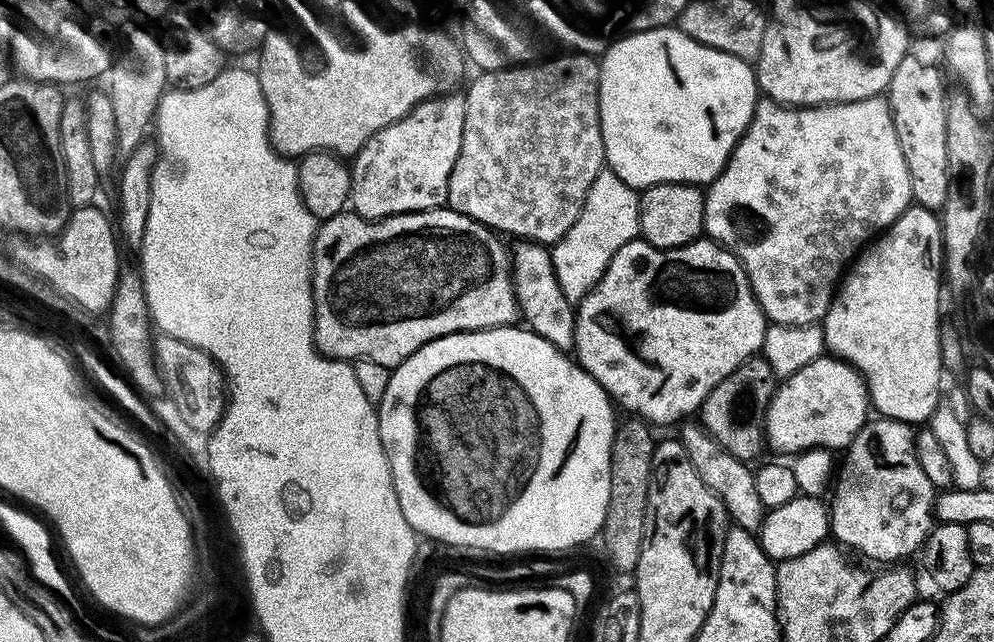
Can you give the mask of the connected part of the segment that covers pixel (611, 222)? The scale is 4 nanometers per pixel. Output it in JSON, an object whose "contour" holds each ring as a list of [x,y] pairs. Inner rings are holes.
{"contour":[[[605,170],[594,178],[590,190],[586,194],[586,202],[570,230],[558,243],[551,245],[552,265],[554,274],[558,278],[558,286],[562,286],[562,294],[573,302],[583,300],[584,296],[595,284],[600,281],[606,266],[610,266],[610,258],[626,246],[626,242],[637,239],[640,236],[640,197],[637,189],[631,188],[622,178],[618,178],[611,170]]]}

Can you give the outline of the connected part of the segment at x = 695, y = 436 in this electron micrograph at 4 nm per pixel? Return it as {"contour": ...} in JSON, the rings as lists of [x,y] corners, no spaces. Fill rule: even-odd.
{"contour":[[[685,423],[685,428],[678,433],[678,439],[684,445],[686,454],[690,454],[690,462],[694,462],[698,478],[702,478],[702,482],[706,482],[706,486],[710,486],[710,490],[714,490],[714,494],[720,497],[724,509],[728,511],[729,521],[735,527],[744,528],[753,534],[759,533],[766,510],[762,506],[762,498],[758,498],[758,489],[754,486],[755,471],[745,461],[725,452],[718,441],[705,430],[703,424],[687,424]]]}

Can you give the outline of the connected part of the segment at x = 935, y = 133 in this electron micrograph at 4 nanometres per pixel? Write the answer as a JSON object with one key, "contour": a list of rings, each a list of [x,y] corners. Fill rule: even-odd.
{"contour":[[[915,54],[904,56],[902,62],[898,62],[898,70],[894,70],[894,78],[890,78],[886,93],[894,118],[894,130],[898,130],[898,142],[902,142],[906,166],[910,166],[913,201],[919,207],[929,208],[935,213],[939,213],[948,201],[952,185],[950,158],[946,154],[946,114],[949,97],[944,96],[945,73],[937,68],[919,60]]]}

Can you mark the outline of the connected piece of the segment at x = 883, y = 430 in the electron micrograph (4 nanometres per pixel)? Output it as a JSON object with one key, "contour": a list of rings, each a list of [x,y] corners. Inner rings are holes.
{"contour":[[[887,418],[869,419],[843,456],[844,465],[839,465],[834,480],[836,493],[830,499],[830,532],[835,543],[877,560],[880,566],[907,561],[904,559],[915,552],[917,555],[934,527],[938,490],[918,466],[913,425]]]}

